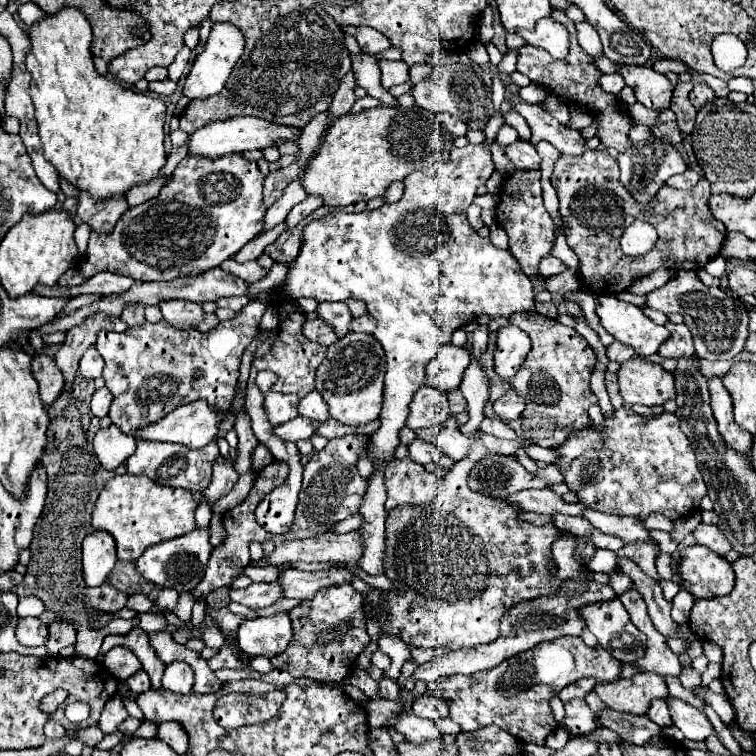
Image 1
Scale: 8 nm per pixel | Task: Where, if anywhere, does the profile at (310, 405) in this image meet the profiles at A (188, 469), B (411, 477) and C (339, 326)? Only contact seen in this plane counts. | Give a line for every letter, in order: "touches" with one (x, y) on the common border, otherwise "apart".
A: apart
B: apart
C: apart

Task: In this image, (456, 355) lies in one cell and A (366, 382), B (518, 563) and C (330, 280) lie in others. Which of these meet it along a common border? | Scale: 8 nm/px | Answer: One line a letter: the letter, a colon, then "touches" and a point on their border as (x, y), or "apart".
A: apart
B: touches (464, 372)
C: touches (431, 359)

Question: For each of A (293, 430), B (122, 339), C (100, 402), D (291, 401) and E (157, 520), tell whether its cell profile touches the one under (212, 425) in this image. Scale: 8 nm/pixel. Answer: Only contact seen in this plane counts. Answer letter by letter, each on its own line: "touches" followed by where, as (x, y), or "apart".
A: apart
B: touches (177, 407)
C: apart
D: apart
E: apart

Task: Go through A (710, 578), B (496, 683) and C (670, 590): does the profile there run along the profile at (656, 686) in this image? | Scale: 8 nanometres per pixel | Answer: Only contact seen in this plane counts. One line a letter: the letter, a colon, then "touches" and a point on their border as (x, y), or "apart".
A: apart
B: touches (608, 680)
C: apart

